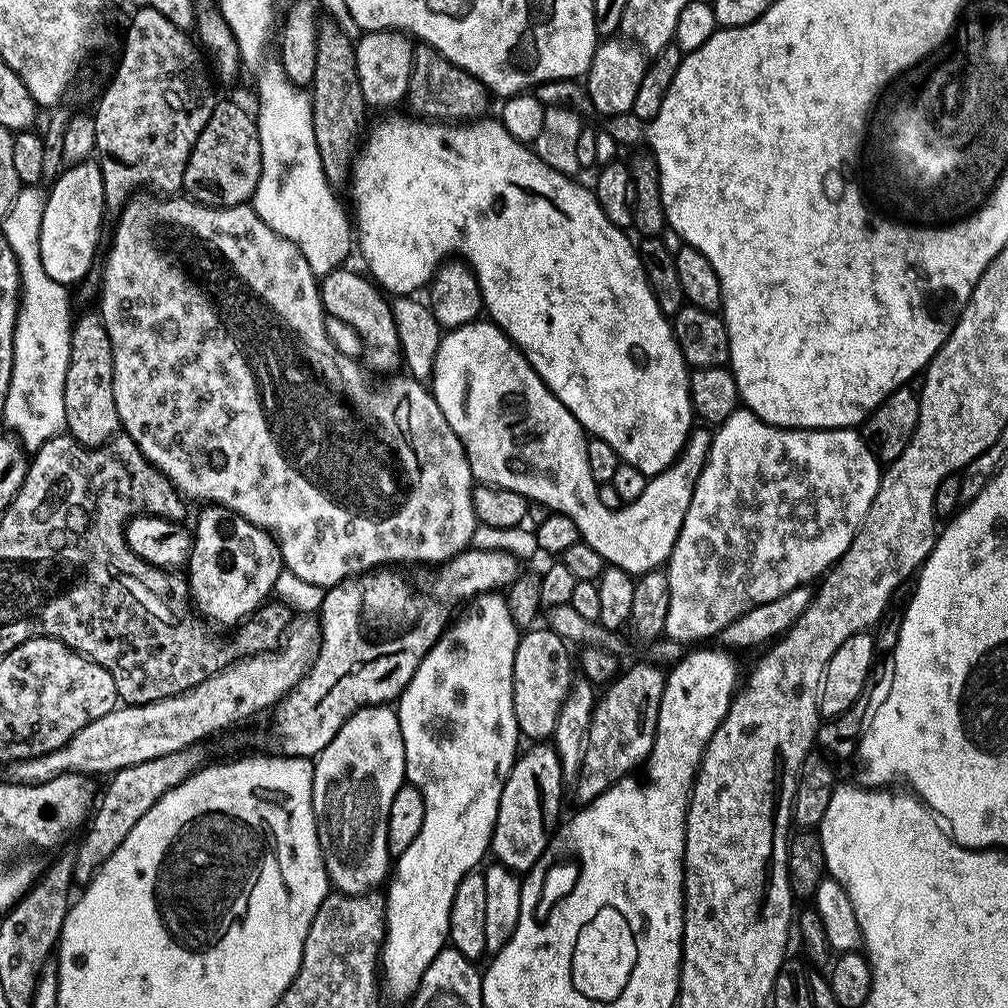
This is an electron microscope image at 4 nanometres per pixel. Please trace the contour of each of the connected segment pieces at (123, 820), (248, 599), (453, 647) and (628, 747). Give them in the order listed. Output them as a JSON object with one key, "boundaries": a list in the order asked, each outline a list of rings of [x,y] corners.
{"boundaries":[[[[185,750],[119,769],[113,775],[116,777],[109,782],[108,789],[105,790],[104,797],[100,800],[100,809],[97,810],[92,821],[90,821],[91,818],[87,821],[88,829],[86,829],[87,824],[83,829],[84,841],[81,842],[76,856],[74,855],[73,881],[80,886],[86,886],[91,882],[96,877],[97,870],[104,865],[104,859],[119,846],[122,838],[126,838],[126,834],[134,828],[138,818],[142,818],[146,810],[154,806],[154,802],[161,800],[168,789],[176,787],[197,771],[201,763],[199,760],[200,756],[196,750]]],[[[219,504],[201,508],[186,561],[186,568],[192,571],[186,576],[188,587],[195,607],[200,607],[205,617],[213,616],[220,624],[239,625],[269,599],[268,594],[284,572],[284,559],[275,537],[264,528]]],[[[488,590],[477,595],[469,604],[472,605],[453,624],[451,621],[445,627],[442,635],[424,655],[418,670],[414,670],[414,678],[410,678],[410,682],[404,687],[404,693],[398,698],[400,708],[395,709],[396,716],[400,720],[404,743],[404,778],[422,794],[424,817],[422,830],[418,830],[418,838],[414,838],[414,842],[410,842],[410,846],[395,861],[394,875],[391,877],[392,885],[389,886],[388,892],[386,891],[386,947],[382,952],[382,988],[383,991],[385,988],[392,996],[411,997],[415,993],[417,984],[420,983],[420,976],[426,970],[426,966],[430,966],[432,959],[449,943],[450,906],[454,902],[454,894],[466,873],[477,871],[481,867],[480,859],[483,858],[484,852],[486,856],[489,851],[492,842],[492,827],[496,824],[498,814],[498,802],[502,798],[502,786],[510,774],[512,763],[516,760],[518,749],[521,747],[522,733],[514,714],[514,698],[512,697],[514,666],[508,664],[508,656],[516,656],[522,635],[521,629],[510,614],[507,599],[501,593],[499,596],[496,590]]],[[[644,664],[634,665],[629,672],[621,671],[619,676],[605,687],[609,688],[605,690],[604,696],[602,692],[595,703],[585,738],[585,750],[582,754],[580,771],[574,777],[577,805],[592,804],[594,798],[598,798],[606,790],[610,790],[610,786],[614,786],[625,776],[635,773],[652,754],[666,672],[663,667]]]]}

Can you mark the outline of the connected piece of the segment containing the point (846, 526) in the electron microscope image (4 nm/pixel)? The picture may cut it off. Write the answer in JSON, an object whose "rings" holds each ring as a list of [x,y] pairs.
{"rings":[[[747,410],[733,412],[717,428],[720,429],[715,429],[712,450],[708,453],[708,460],[704,463],[704,469],[690,498],[690,510],[686,510],[682,530],[666,565],[670,598],[664,619],[664,636],[669,640],[689,642],[688,640],[704,640],[707,636],[719,637],[724,628],[730,626],[730,622],[742,618],[742,614],[754,610],[754,606],[762,606],[762,602],[774,602],[776,598],[790,594],[795,588],[803,588],[819,581],[846,554],[846,550],[860,533],[866,514],[878,494],[882,465],[874,458],[874,454],[870,454],[859,431],[851,428],[775,428]]]}

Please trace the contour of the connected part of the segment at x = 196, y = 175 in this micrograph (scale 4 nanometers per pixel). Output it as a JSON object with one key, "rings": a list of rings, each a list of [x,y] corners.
{"rings":[[[217,103],[206,126],[198,134],[190,150],[184,171],[187,199],[210,208],[229,208],[234,204],[248,204],[256,195],[260,181],[260,145],[262,132],[254,121],[253,113],[237,104]]]}

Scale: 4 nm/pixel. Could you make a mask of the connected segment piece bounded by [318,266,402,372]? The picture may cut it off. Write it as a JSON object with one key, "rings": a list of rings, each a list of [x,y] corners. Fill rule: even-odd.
{"rings":[[[341,266],[327,272],[319,281],[320,302],[328,316],[346,322],[356,333],[361,345],[368,352],[368,360],[380,372],[392,372],[401,367],[401,351],[395,322],[392,317],[391,303],[385,293],[367,275],[359,276],[351,272],[348,266]],[[385,299],[385,301],[384,301]]]}

